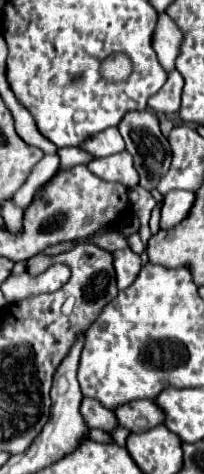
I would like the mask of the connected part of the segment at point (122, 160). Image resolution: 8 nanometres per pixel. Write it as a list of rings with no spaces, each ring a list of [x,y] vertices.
[[[126,151],[104,159],[94,159],[88,163],[88,169],[104,180],[122,183],[129,188],[139,184],[138,172],[132,165],[132,157]]]

